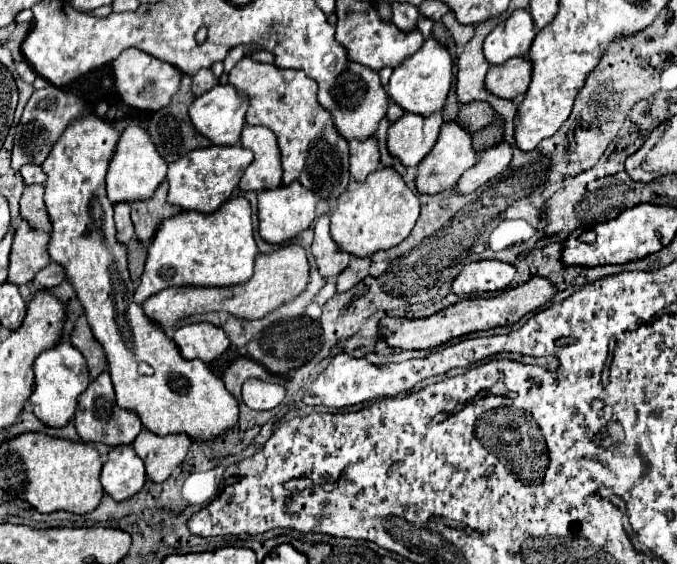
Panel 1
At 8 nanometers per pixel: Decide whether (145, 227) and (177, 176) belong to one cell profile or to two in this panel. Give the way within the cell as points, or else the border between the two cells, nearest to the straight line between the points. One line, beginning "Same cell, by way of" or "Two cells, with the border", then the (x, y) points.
Two cells, with the border (167, 180), (167, 182), (169, 183), (167, 200), (172, 205), (177, 205), (178, 207), (181, 207), (183, 210)

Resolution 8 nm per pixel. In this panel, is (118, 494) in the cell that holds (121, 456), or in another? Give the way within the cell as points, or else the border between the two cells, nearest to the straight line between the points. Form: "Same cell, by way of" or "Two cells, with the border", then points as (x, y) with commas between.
Same cell, by way of (115, 475)

